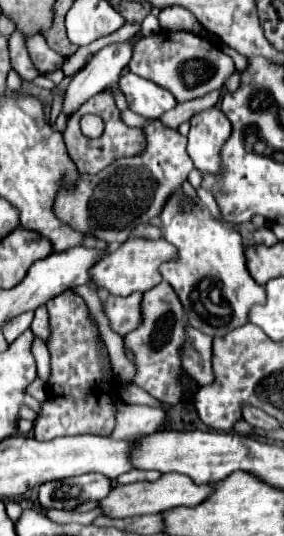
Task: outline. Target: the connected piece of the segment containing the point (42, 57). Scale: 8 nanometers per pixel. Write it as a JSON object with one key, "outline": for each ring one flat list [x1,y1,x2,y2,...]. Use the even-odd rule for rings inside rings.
{"outline":[[39,35,27,37,27,39,25,39,25,45,27,45,27,51,29,51,31,61,35,63,35,67,39,69,41,75,59,69,59,67,63,65,63,61,65,61,65,59,59,57,53,49,49,49,49,45,45,45,45,39,39,37]]}

